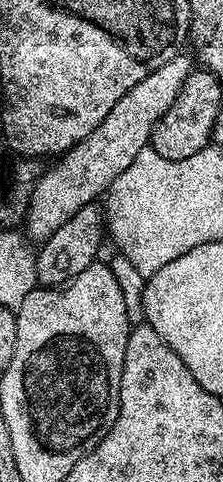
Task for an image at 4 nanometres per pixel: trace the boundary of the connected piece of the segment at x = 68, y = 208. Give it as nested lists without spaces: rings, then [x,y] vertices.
[[[179,52],[175,58],[168,60],[168,64],[160,64],[152,76],[144,76],[136,88],[128,88],[128,92],[116,100],[112,112],[100,120],[96,129],[88,132],[80,144],[61,155],[53,163],[55,166],[39,177],[30,193],[30,204],[26,207],[24,219],[24,234],[31,243],[48,241],[61,225],[80,212],[80,208],[97,203],[114,183],[116,176],[120,176],[120,172],[124,172],[124,168],[128,168],[128,164],[132,164],[132,160],[136,160],[136,156],[140,156],[140,152],[150,146],[150,137],[156,124],[164,112],[172,108],[172,100],[180,96],[180,88],[184,88],[190,79],[191,55],[187,54]]]

